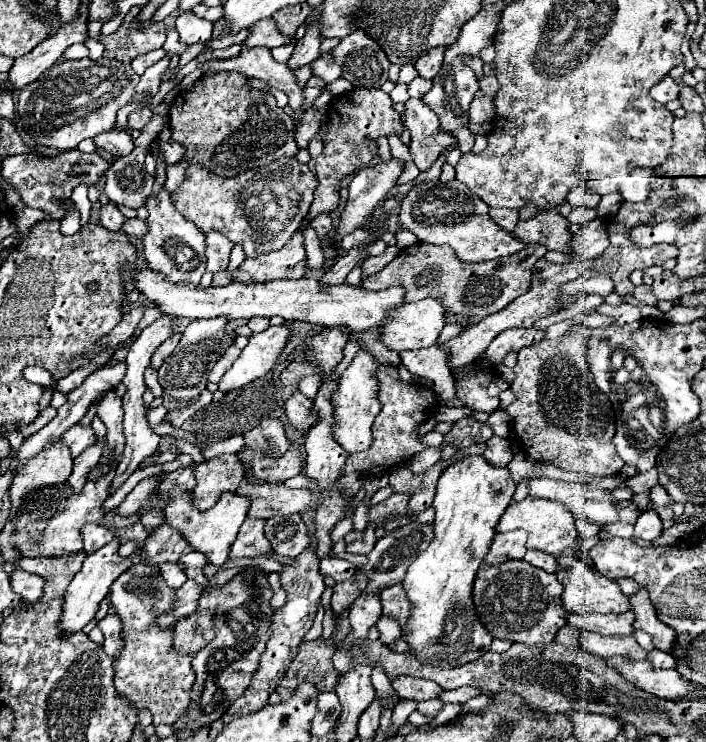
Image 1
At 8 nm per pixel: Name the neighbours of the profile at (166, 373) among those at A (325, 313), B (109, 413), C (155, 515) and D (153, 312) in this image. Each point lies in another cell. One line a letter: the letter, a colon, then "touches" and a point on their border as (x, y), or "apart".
A: touches (213, 317)
B: apart
C: apart
D: apart

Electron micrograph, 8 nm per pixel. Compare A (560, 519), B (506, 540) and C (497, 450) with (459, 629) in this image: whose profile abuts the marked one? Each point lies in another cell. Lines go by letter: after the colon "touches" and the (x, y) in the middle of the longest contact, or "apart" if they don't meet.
A: touches (502, 515)
B: touches (488, 548)
C: touches (491, 463)

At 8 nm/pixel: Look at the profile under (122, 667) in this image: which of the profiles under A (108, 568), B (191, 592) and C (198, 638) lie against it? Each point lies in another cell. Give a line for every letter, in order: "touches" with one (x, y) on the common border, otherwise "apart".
A: touches (118, 576)
B: touches (164, 612)
C: touches (174, 648)

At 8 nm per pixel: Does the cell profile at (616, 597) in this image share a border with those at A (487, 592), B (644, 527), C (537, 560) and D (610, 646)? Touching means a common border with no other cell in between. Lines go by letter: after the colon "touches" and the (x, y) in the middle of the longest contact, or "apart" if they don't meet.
A: touches (562, 593)
B: apart
C: touches (557, 564)
D: apart

